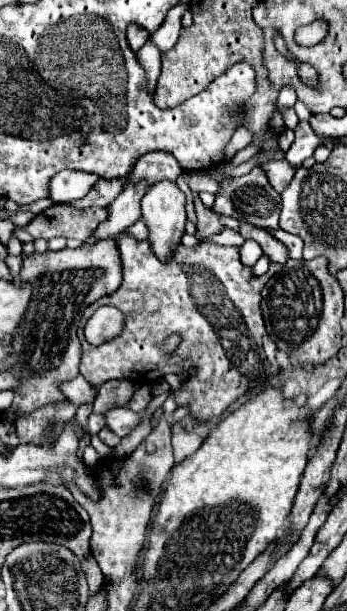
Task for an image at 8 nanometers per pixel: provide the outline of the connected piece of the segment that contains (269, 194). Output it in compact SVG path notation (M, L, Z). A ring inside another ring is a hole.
M253 169L251 173L243 175L243 177L235 177L235 179L227 179L225 183L221 183L221 189L215 197L215 205L213 211L217 211L219 215L231 215L239 221L247 221L251 225L257 227L265 227L265 229L279 229L279 213L281 213L281 195L273 189L273 185L269 183L267 175L263 169Z

